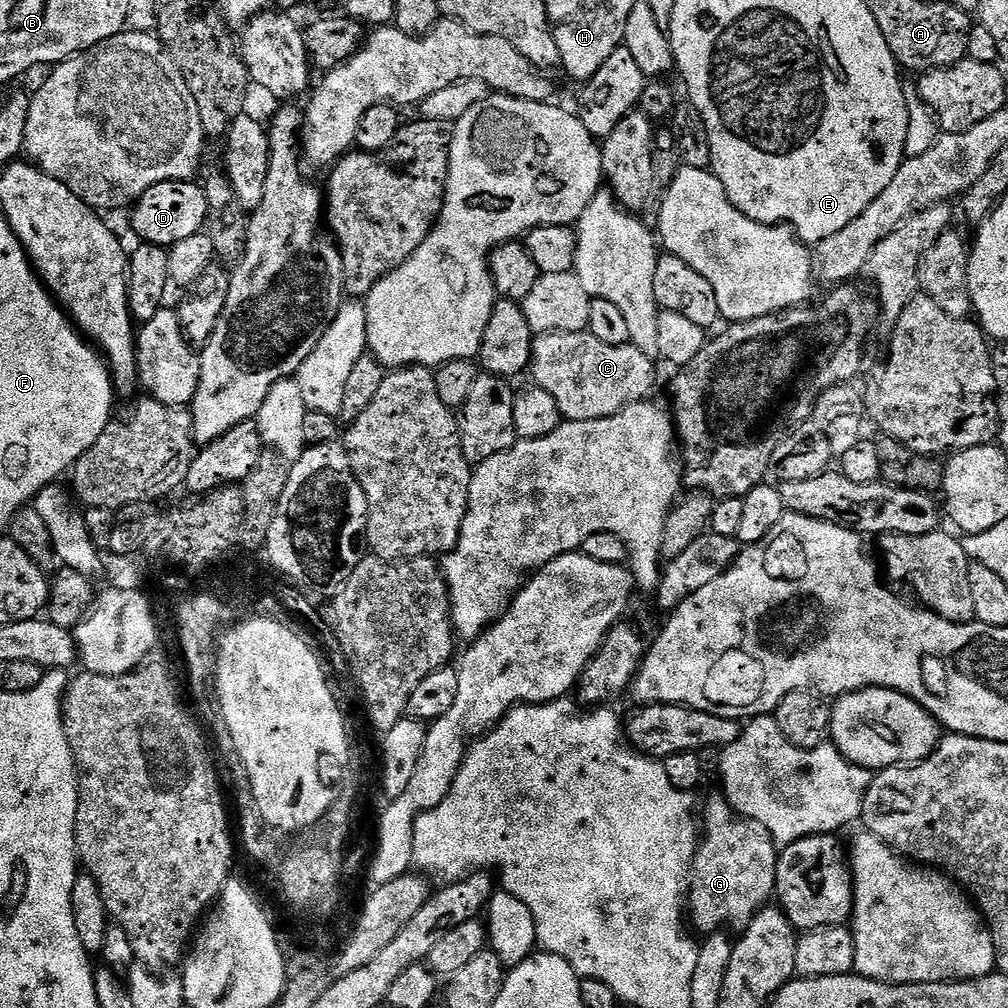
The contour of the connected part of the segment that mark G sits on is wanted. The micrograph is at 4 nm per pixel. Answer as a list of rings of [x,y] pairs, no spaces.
[[[723,795],[710,797],[708,805],[702,808],[702,835],[692,860],[690,891],[686,897],[691,927],[701,934],[747,928],[760,909],[773,899],[777,855],[777,845],[772,843],[766,826],[738,816]]]

